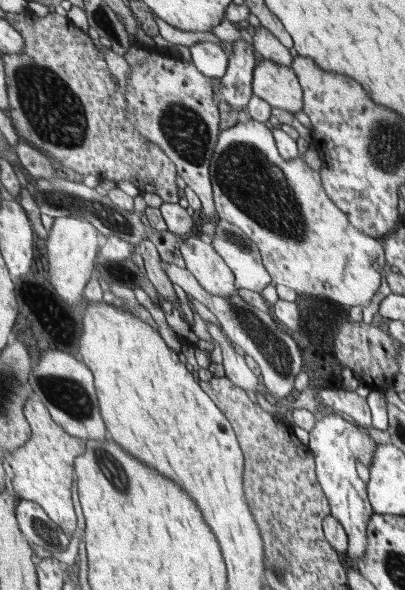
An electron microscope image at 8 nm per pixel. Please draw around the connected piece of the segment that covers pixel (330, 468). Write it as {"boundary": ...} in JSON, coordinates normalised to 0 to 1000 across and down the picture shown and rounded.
{"boundary":[[[830,700],[785,707],[780,722],[763,734],[760,756],[783,778],[783,805],[805,842],[817,851],[822,873],[847,888],[862,907],[859,949],[879,959],[886,946],[906,932],[904,888],[923,871],[916,851],[904,844],[906,820],[884,808],[879,786],[889,783],[909,793],[921,783],[921,766],[931,753],[896,724],[869,719]]]}

